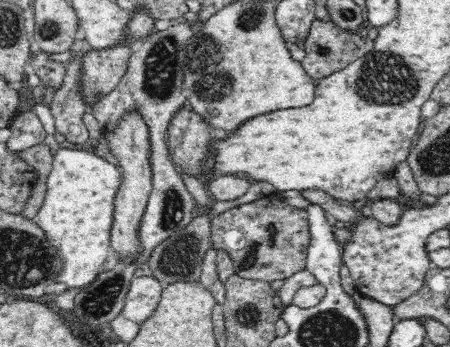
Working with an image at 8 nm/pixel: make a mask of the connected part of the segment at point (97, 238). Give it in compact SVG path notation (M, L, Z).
M60 149L54 156L52 171L46 178L46 194L43 204L33 223L44 232L45 239L60 254L60 271L54 277L54 283L66 284L66 289L83 289L92 283L100 273L100 266L108 257L108 247L111 245L110 229L113 223L114 197L120 185L118 169L98 155L88 151Z

